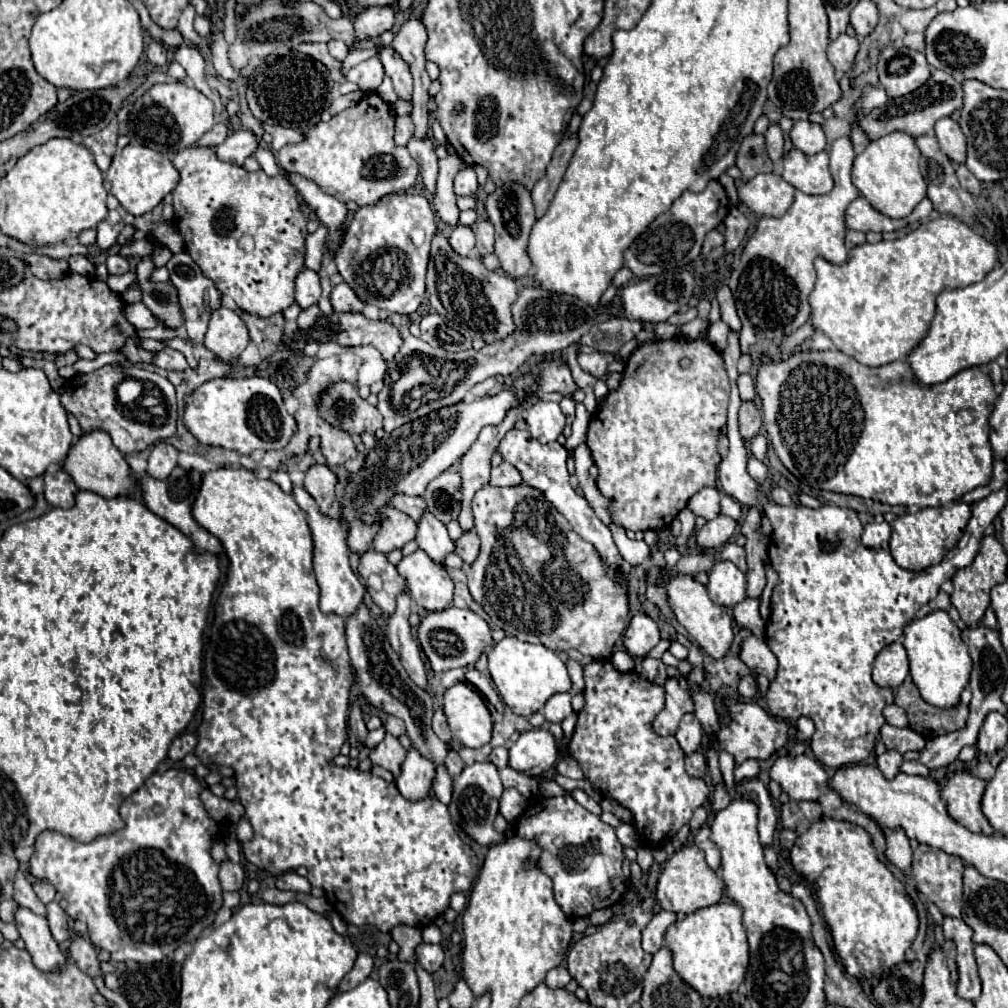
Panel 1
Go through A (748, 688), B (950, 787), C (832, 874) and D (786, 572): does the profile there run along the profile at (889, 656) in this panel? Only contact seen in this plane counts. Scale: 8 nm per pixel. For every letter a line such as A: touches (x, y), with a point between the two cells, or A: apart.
A: apart
B: apart
C: apart
D: touches (874, 661)

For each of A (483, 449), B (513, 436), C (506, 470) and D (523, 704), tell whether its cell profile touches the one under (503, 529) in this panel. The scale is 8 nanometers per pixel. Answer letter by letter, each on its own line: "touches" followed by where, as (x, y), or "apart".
A: touches (471, 504)
B: touches (570, 523)
C: touches (504, 486)
D: touches (534, 643)

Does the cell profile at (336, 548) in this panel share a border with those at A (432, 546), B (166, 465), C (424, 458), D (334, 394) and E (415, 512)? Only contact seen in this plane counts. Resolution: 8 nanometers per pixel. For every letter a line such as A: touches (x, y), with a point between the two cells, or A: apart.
A: apart
B: apart
C: touches (345, 532)
D: apart
E: apart

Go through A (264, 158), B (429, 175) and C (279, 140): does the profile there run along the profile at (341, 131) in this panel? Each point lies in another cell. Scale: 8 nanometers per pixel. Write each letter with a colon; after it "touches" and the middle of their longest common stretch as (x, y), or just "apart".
A: touches (278, 163)
B: touches (414, 159)
C: touches (292, 144)

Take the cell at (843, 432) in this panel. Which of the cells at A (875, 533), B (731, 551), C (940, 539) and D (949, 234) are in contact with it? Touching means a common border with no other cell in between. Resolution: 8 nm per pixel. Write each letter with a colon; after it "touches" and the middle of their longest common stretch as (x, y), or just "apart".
A: apart
B: apart
C: touches (938, 506)
D: touches (866, 364)

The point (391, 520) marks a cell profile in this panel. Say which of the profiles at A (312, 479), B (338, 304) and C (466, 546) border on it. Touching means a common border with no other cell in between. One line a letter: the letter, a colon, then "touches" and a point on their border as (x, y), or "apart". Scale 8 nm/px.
A: apart
B: apart
C: apart

